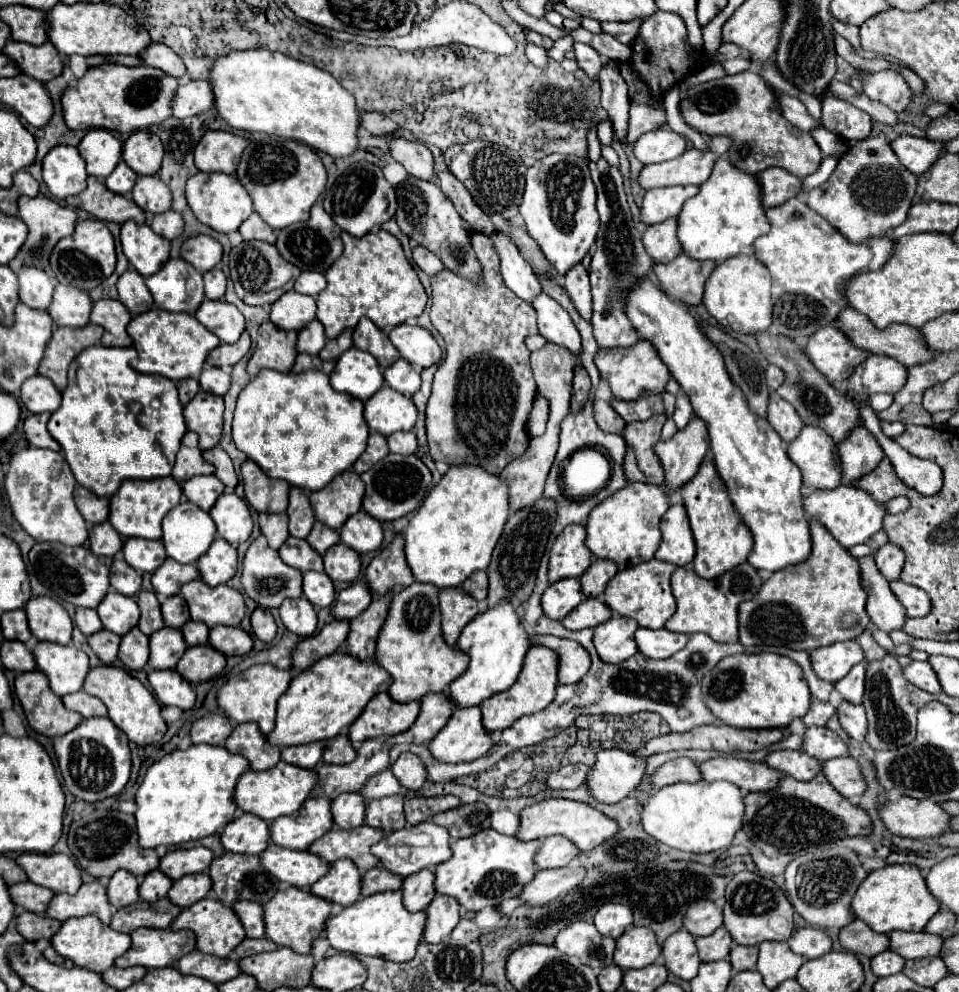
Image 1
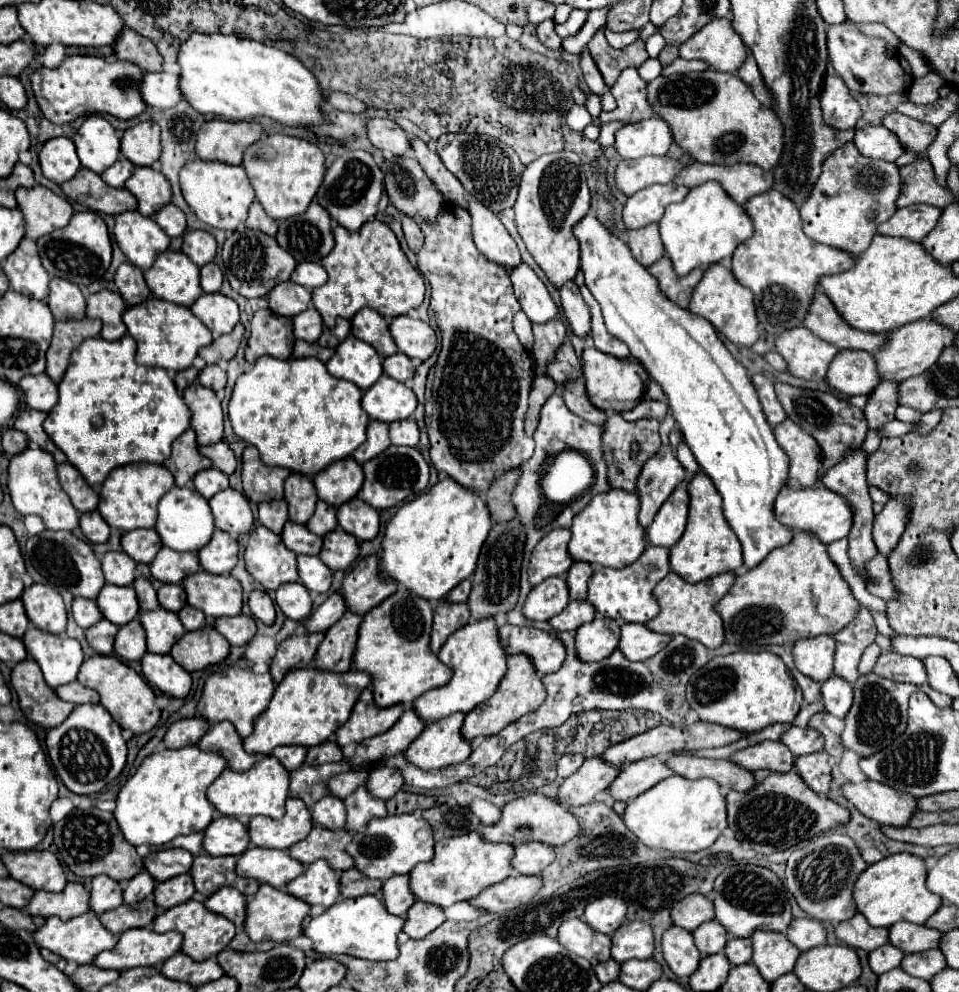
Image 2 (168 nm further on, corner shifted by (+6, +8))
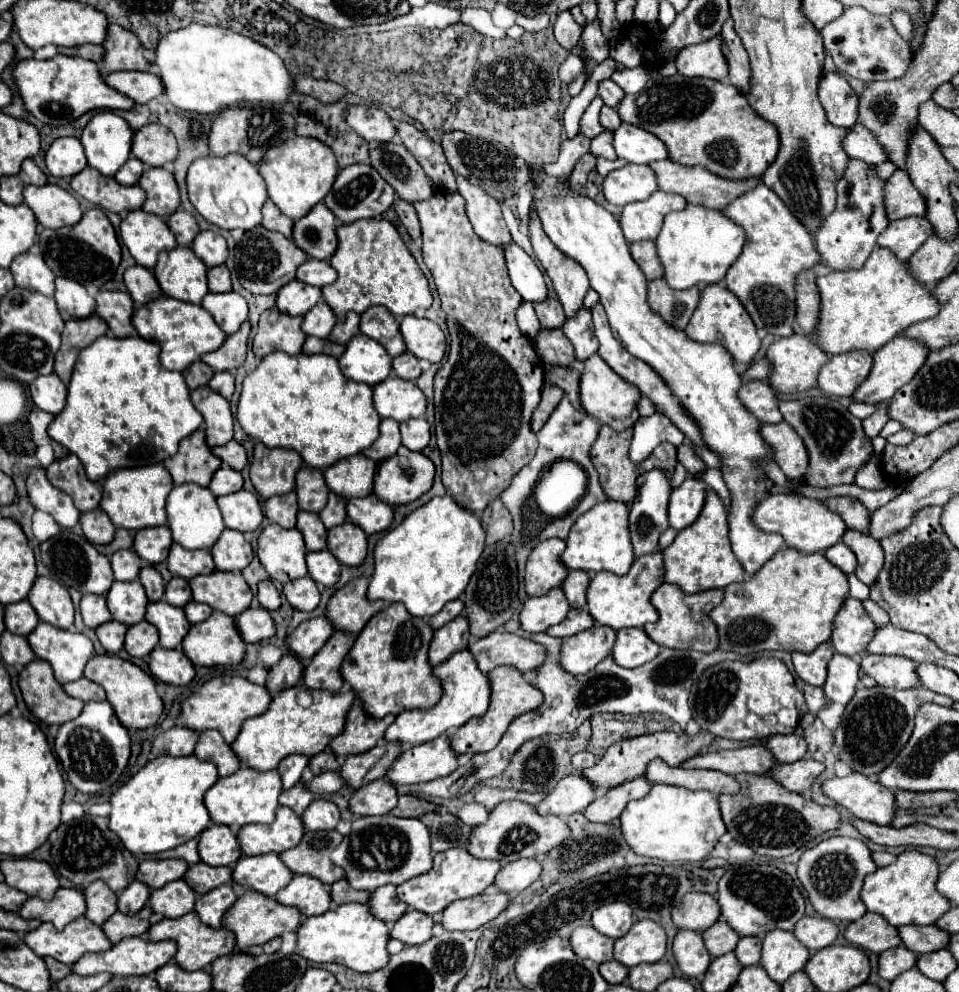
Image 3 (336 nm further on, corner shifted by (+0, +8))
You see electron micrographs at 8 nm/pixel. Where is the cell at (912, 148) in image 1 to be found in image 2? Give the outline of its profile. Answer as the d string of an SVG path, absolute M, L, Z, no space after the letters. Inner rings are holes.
M865 125L863 129L857 129L853 143L859 153L869 159L895 161L905 151L897 145L897 137L893 137L883 125Z

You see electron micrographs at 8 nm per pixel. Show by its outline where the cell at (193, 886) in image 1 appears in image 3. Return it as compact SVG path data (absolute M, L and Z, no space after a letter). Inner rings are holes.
M183 879L171 881L165 887L151 891L149 907L153 913L161 913L163 917L181 917L193 911L195 891Z

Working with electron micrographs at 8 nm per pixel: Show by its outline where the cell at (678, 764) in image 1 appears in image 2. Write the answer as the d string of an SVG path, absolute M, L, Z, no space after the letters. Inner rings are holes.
M657 757L637 761L633 765L623 765L617 779L609 787L609 795L615 801L631 801L671 775L673 771Z

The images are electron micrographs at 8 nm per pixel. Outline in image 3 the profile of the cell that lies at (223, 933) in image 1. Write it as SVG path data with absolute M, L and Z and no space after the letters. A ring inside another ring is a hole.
M195 911L177 917L177 919L161 919L159 923L151 925L149 929L149 939L151 941L163 941L163 939L173 939L177 941L177 963L185 969L185 971L199 971L199 969L207 969L217 957L221 955L229 955L235 951L235 935L221 927L221 929L211 929L207 925L203 925L203 921L199 919L199 915Z

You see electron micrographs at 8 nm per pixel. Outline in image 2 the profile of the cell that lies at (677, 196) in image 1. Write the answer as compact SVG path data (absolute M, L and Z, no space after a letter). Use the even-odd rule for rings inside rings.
M673 183L667 185L651 185L635 195L631 195L623 207L623 223L627 229L641 229L651 223L659 223L663 211L671 203L679 203L685 199L689 191L681 189Z

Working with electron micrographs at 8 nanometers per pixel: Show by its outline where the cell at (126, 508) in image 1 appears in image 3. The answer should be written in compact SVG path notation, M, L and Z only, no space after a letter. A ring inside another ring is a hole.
M147 465L147 467L133 467L133 469L117 469L107 475L103 481L103 501L101 509L109 515L115 527L139 531L143 527L157 527L167 523L165 513L165 499L173 489L171 475L163 465Z

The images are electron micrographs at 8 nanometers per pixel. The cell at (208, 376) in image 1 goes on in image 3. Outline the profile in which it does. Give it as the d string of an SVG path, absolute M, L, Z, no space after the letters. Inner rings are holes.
M227 371L227 373L215 373L213 377L211 377L211 381L209 381L209 387L213 389L213 391L217 391L219 395L223 395L225 399L229 399L231 395L233 395L233 389L235 389L235 385L233 385L233 375Z

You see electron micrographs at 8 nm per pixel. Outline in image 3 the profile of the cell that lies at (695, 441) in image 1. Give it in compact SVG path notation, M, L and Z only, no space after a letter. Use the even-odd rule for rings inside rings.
M651 469L651 471L637 477L637 499L631 503L631 515L629 515L631 543L633 543L633 549L635 549L637 557L653 553L657 549L659 535L669 527L667 503L669 503L671 491L673 491L671 479L661 469Z

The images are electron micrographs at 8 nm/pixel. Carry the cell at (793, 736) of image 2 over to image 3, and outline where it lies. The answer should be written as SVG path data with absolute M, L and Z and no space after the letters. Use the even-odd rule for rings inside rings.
M773 735L769 737L767 745L765 745L779 763L793 763L799 761L807 755L807 741L803 741L801 735Z

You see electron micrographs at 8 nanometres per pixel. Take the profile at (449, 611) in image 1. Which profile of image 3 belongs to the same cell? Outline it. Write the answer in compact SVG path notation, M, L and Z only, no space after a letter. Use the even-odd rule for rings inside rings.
M459 615L455 621L443 625L443 629L437 629L429 647L431 665L437 665L455 651L465 649L469 645L469 637L469 621L465 615Z

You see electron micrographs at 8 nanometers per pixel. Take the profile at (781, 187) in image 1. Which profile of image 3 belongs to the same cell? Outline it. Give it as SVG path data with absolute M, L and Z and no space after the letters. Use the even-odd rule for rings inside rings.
M671 159L655 161L651 163L651 169L657 173L657 183L661 191L683 195L687 203L699 203L709 209L723 209L731 201L735 201L739 195L747 193L751 187L761 183L761 177L749 177L747 181L727 181L725 177L715 177L713 173L707 173L707 169L699 169L699 165L687 169L687 165L675 165L675 161Z

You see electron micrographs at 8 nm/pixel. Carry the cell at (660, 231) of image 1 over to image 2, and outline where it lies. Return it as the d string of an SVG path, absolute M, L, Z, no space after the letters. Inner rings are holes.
M647 225L645 229L629 231L627 233L627 245L633 253L633 257L643 265L651 267L653 261L659 261L663 257L663 245L659 239L659 227L657 225Z

